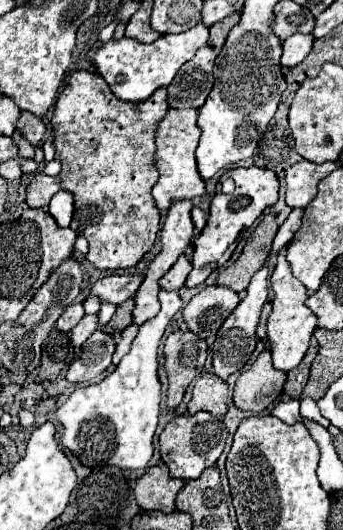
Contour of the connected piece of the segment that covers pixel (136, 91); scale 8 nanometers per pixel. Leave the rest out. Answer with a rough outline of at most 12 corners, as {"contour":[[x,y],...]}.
{"contour":[[198,23],[152,45],[110,39],[88,59],[124,101],[148,99],[208,43]]}

